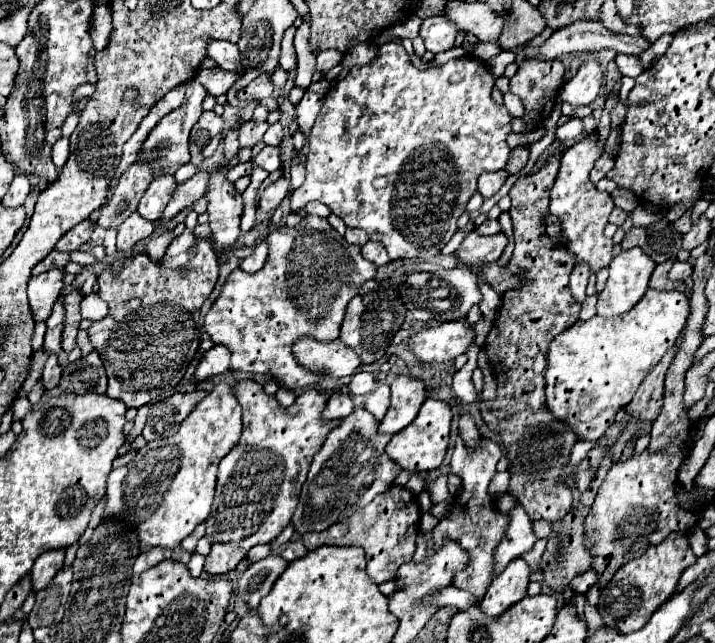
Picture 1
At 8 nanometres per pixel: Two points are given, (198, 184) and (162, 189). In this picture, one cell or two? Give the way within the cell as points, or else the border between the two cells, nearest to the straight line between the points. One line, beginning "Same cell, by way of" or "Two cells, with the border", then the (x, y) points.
Two cells, with the border (157, 223), (162, 218), (163, 212), (171, 201), (171, 196), (178, 185)

